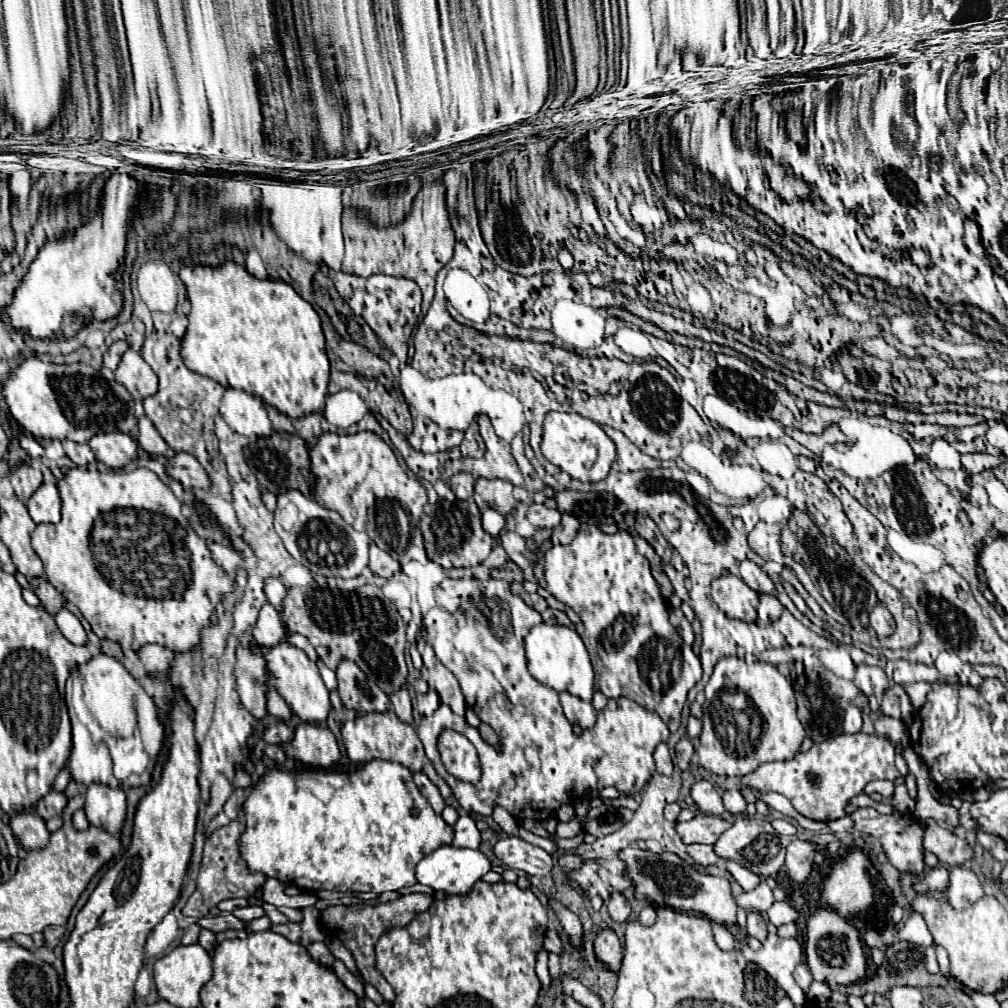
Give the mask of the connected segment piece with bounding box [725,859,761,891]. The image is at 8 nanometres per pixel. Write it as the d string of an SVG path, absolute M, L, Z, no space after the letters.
M727 859L725 861L725 867L727 867L727 871L735 877L735 881L743 887L743 891L751 891L751 889L755 889L757 885L759 885L759 875L755 875L753 871L749 871L749 869L745 869L743 865L739 865L737 861L733 861L733 859Z

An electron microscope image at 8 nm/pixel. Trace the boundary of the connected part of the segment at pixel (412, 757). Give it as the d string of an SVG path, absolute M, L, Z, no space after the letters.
M365 713L358 716L355 721L349 721L343 725L343 745L345 751L349 755L351 761L355 763L367 763L373 759L387 759L387 761L395 761L405 765L407 769L415 771L423 771L441 791L443 799L451 797L451 787L445 783L443 777L437 775L437 771L433 769L433 763L427 759L427 755L423 755L423 745L417 737L417 731L413 725L403 723L395 713L391 715L387 713Z

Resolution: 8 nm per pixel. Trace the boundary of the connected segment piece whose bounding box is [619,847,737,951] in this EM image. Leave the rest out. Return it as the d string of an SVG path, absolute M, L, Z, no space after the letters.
M629 847L629 849L621 851L619 857L627 863L627 875L635 883L637 897L647 897L649 901L653 901L657 905L669 905L673 909L703 913L713 925L715 943L723 951L735 949L735 939L725 927L725 925L735 923L735 911L737 911L737 905L735 905L735 899L731 897L731 887L729 887L727 879L697 871L695 867L691 867L687 861L679 859L673 853L655 855L651 851L643 851L639 847Z

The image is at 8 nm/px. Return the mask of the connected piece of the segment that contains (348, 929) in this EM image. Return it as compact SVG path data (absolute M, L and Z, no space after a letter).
M413 893L413 895L403 895L395 901L389 901L389 903L381 903L381 905L335 905L335 907L327 907L325 909L325 915L323 915L323 921L325 921L325 927L331 931L331 933L337 933L339 941L351 951L361 975L363 975L363 981L373 985L383 1001L387 1003L393 1003L393 987L385 981L385 977L375 969L375 943L377 939L381 937L381 933L389 931L389 929L395 929L395 927L405 927L409 925L417 913L429 909L433 897L431 895L423 895L423 893Z

